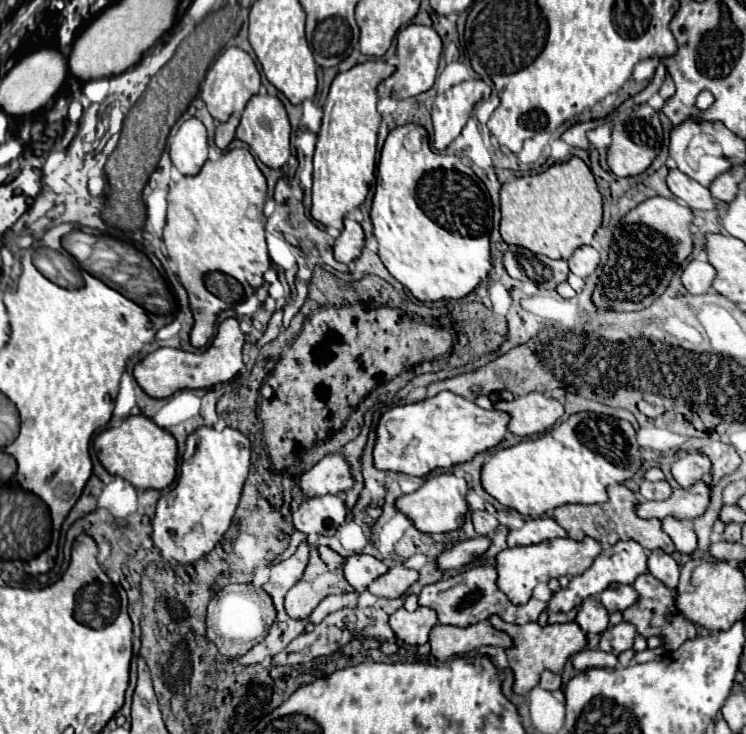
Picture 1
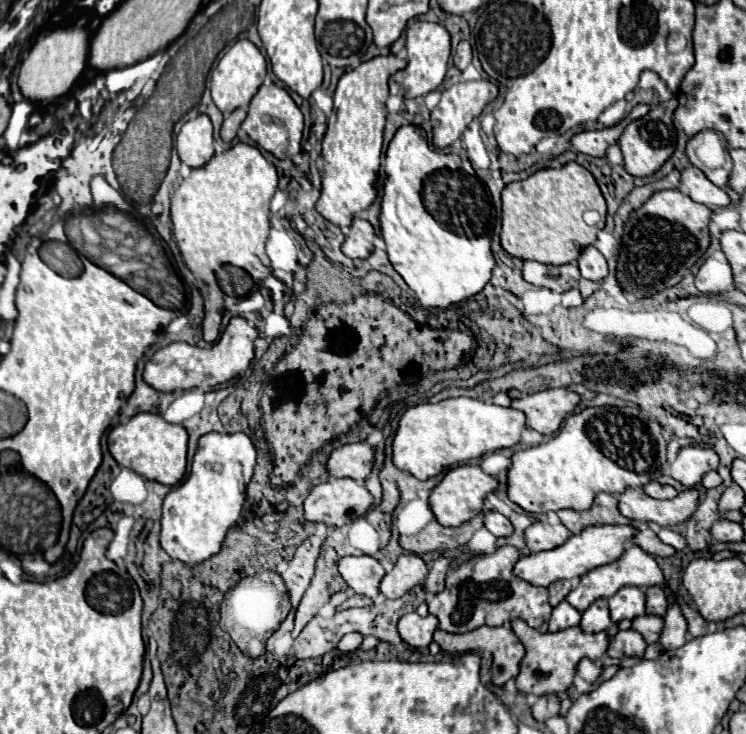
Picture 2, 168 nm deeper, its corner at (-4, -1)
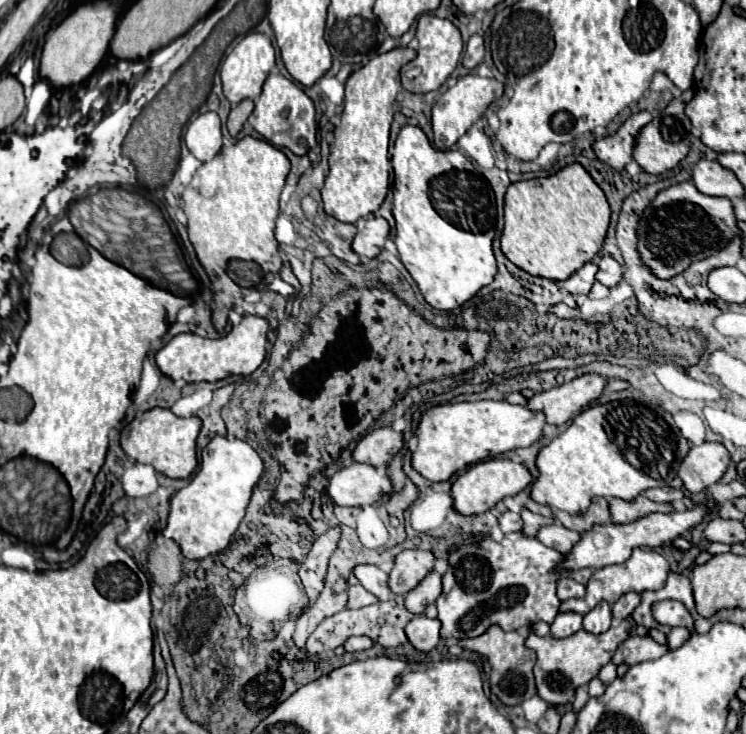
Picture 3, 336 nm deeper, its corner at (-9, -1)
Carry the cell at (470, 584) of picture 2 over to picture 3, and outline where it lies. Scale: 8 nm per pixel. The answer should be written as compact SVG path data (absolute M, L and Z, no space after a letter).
M509 533L501 543L485 537L479 545L465 545L451 553L449 569L443 575L443 593L437 599L437 611L441 621L441 637L465 639L485 633L491 625L499 625L505 631L517 631L537 621L553 623L559 613L559 597L555 595L555 583L567 575L587 585L591 569L579 571L555 571L563 555L537 539L523 537L521 533Z

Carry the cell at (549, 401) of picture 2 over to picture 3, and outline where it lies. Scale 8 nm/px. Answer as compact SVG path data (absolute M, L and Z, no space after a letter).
M581 375L549 391L535 393L527 401L527 407L543 413L549 425L563 425L595 401L603 393L603 387L605 379L601 375Z

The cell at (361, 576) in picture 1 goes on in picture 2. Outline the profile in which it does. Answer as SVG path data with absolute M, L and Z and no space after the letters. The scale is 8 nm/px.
M368 555L344 557L338 563L338 569L340 569L340 575L346 581L346 585L366 597L378 595L378 583L386 573L384 567Z

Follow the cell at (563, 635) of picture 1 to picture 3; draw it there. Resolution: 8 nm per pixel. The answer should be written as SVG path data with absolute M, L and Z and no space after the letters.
M621 621L621 623L613 625L609 631L599 633L599 635L593 635L593 633L581 629L565 639L555 639L551 635L539 637L531 631L525 645L531 651L535 651L535 657L537 657L535 667L533 667L537 695L551 705L563 705L563 703L571 701L575 697L575 689L589 683L599 673L599 669L611 661L615 649L627 637L629 637L629 623L627 621Z

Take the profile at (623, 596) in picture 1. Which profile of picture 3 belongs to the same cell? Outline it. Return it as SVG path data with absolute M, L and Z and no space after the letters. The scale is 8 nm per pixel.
M635 591L625 593L617 603L613 603L613 607L611 607L613 617L617 621L623 621L625 617L629 617L637 609L637 603L641 603L641 595L639 593L635 593Z

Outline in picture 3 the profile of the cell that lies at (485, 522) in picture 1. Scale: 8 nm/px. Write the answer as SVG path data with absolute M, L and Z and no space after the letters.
M505 511L505 513L499 517L499 527L501 527L501 531L503 531L505 535L507 535L507 533L517 533L517 531L521 531L523 521L521 521L521 517L519 517L517 513Z

